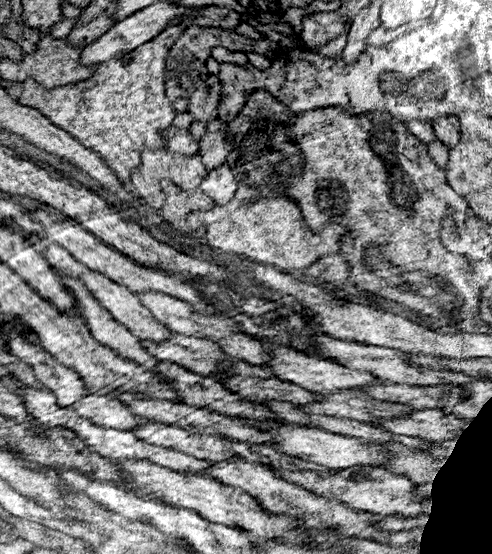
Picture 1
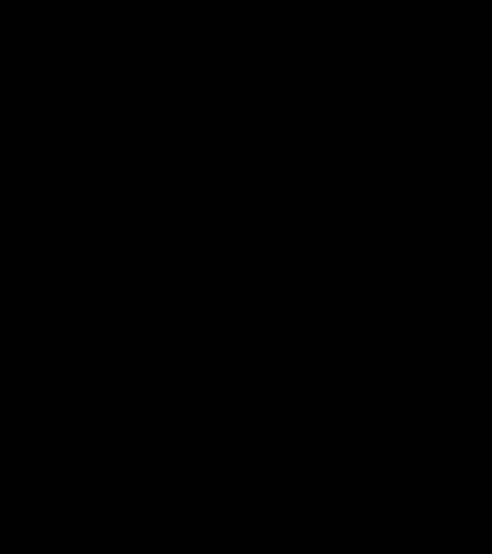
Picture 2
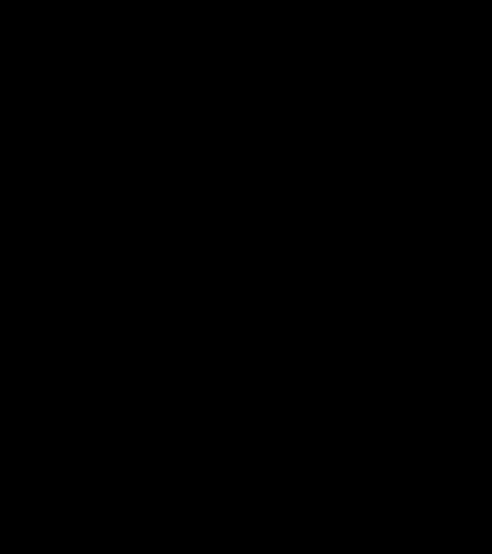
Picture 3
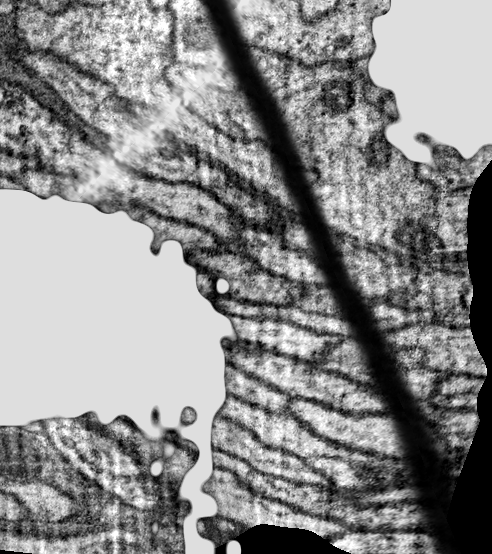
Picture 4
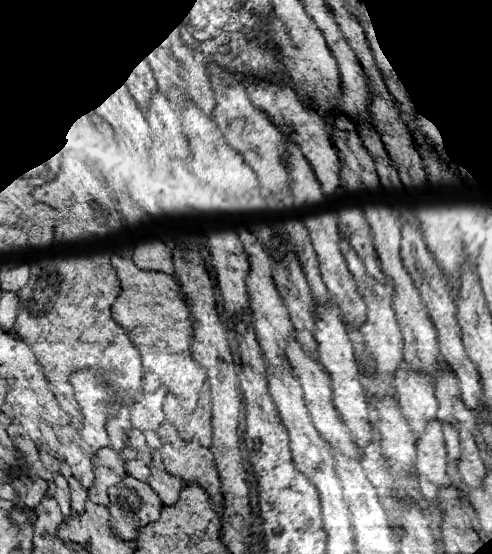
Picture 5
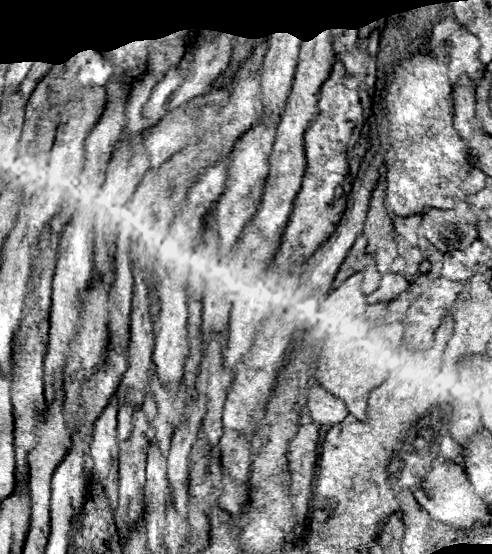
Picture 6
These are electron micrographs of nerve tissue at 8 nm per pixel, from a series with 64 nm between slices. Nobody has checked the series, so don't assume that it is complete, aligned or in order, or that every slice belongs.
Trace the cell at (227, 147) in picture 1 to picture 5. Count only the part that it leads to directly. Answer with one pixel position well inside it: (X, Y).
(137, 438)

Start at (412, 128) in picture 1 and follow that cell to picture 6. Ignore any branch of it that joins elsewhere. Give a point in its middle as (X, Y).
(466, 418)

